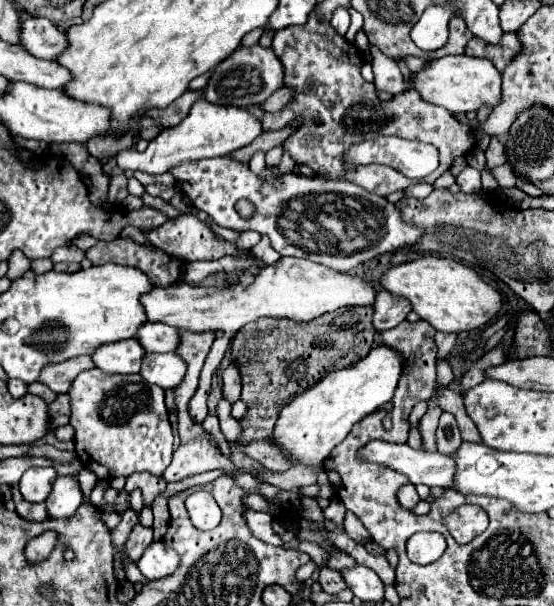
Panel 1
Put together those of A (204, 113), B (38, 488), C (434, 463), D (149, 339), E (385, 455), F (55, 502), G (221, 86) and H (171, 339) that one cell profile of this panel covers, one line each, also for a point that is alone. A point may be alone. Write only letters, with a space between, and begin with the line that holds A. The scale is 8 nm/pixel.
A
B
C E
D H
F
G

